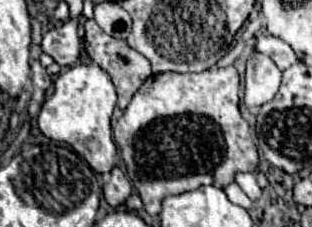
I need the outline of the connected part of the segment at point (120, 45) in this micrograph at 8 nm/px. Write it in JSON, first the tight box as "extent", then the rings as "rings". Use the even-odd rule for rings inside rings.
{"extent":[84,19,152,109],"rings":[[[86,19],[86,21],[84,21],[84,31],[86,31],[86,33],[84,33],[84,51],[86,51],[86,55],[90,57],[92,63],[100,65],[100,67],[110,75],[110,79],[112,79],[112,83],[114,83],[114,87],[116,87],[116,93],[118,93],[118,103],[116,103],[116,105],[118,105],[120,109],[126,109],[128,103],[130,103],[130,99],[134,97],[134,93],[136,93],[136,91],[142,87],[142,83],[152,75],[150,61],[148,61],[144,55],[136,53],[126,41],[108,37],[108,35],[96,25],[94,19]]]}

